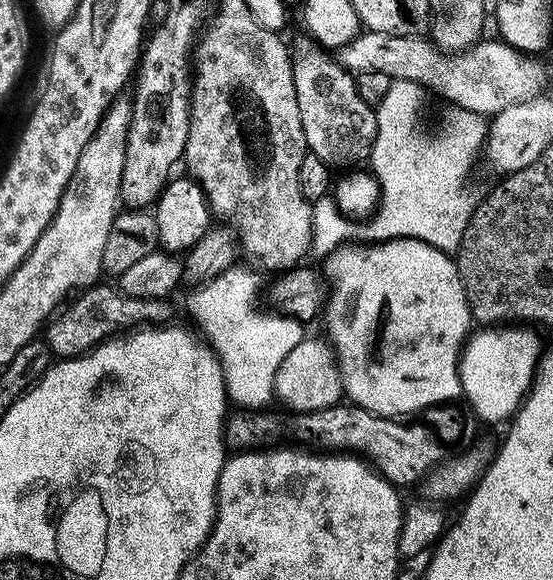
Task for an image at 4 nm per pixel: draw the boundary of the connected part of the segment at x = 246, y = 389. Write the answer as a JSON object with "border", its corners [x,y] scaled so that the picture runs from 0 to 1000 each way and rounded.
{"border":[[[432,462],[401,469],[385,486],[369,488],[340,514],[340,534],[347,540],[349,552],[369,567],[367,581],[380,591],[405,636],[405,669],[414,688],[429,702],[445,707],[467,707],[483,702],[485,691],[494,691],[499,650],[503,634],[510,634],[510,621],[517,621],[517,614],[524,614],[524,607],[532,607],[532,600],[539,600],[539,593],[553,581],[552,564],[533,547],[515,545],[506,538],[474,541],[463,534],[461,521],[463,486],[452,467]]]}

